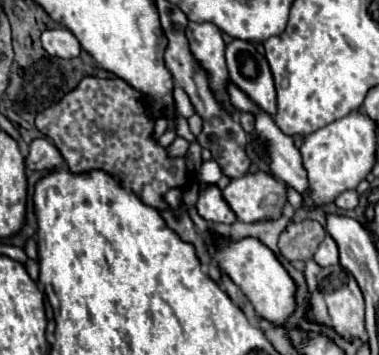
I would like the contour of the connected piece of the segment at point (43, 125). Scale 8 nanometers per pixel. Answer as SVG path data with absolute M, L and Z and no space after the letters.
M82 78L76 90L36 116L36 128L52 138L70 172L104 170L114 176L122 188L134 192L152 208L166 210L168 204L162 196L174 186L188 184L184 158L170 158L166 150L152 140L154 120L146 114L146 104L140 102L140 94L120 78Z

